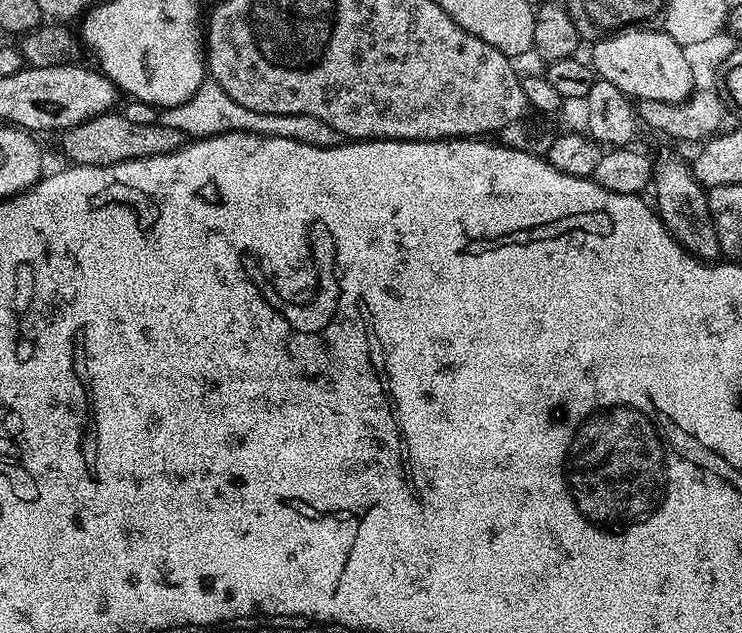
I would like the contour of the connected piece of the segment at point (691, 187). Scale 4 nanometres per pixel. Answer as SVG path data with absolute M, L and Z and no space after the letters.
M664 152L660 157L657 155L654 160L655 188L654 207L672 237L699 260L719 261L722 253L718 242L718 230L714 230L714 218L710 214L708 194L704 185L693 178L689 161L675 156L672 152Z

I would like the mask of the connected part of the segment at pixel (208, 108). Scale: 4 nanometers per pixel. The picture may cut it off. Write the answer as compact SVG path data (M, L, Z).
M208 78L195 91L194 98L179 104L177 107L161 109L158 113L158 124L176 129L190 138L219 136L226 132L252 132L256 135L280 136L304 141L310 145L331 147L339 141L339 133L327 126L321 119L310 115L262 115L258 111L246 109L232 98L216 80Z

